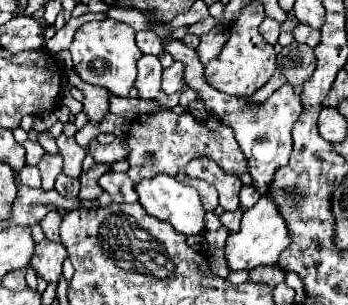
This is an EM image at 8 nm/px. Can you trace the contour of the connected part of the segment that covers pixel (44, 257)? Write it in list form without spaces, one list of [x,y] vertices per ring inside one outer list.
[[[43,240],[35,246],[35,254],[31,258],[31,266],[37,270],[37,274],[51,284],[59,284],[61,278],[61,266],[65,262],[65,258],[69,256],[69,252],[65,250],[65,246],[61,242],[49,242]]]

